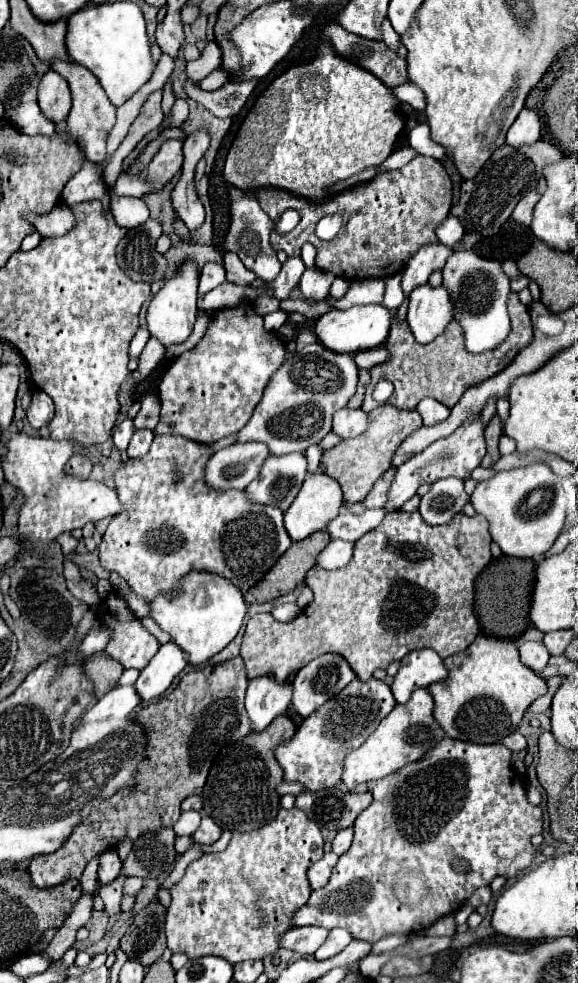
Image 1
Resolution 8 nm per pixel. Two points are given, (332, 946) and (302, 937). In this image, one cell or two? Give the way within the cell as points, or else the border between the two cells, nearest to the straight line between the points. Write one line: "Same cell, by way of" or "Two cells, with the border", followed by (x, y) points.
Two cells, with the border (313, 956), (315, 951), (328, 938), (329, 931)

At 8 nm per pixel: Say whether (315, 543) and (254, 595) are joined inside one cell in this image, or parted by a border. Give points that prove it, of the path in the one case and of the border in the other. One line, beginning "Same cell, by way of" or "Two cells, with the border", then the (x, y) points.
Same cell, by way of (287, 574)

